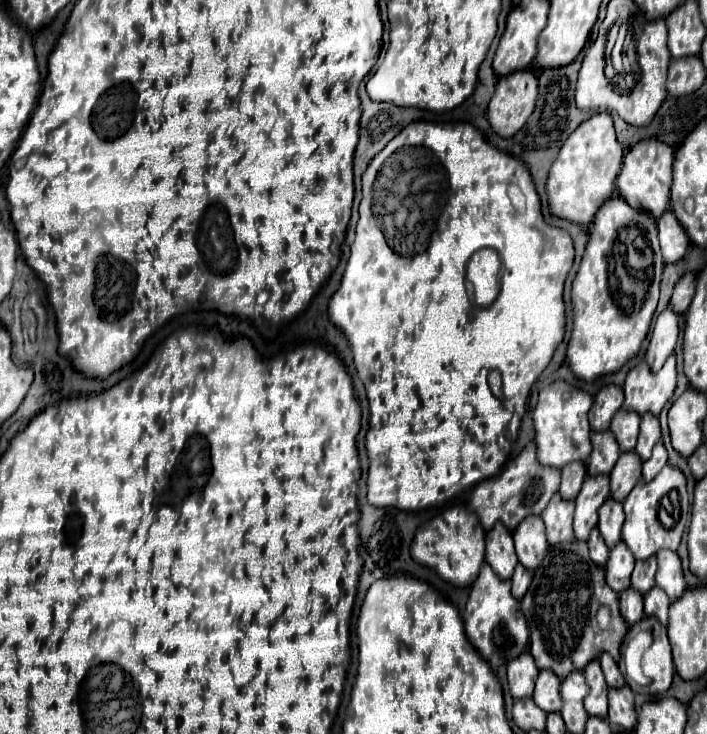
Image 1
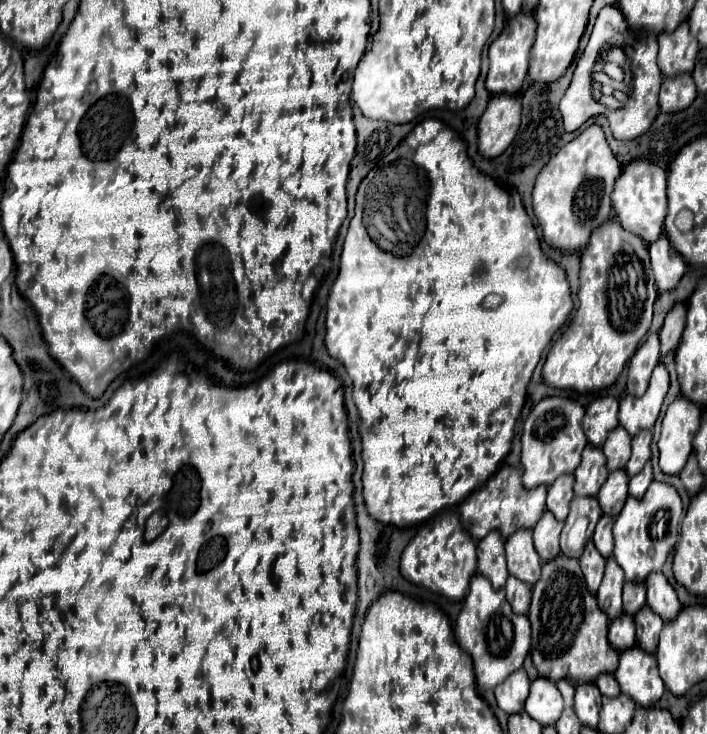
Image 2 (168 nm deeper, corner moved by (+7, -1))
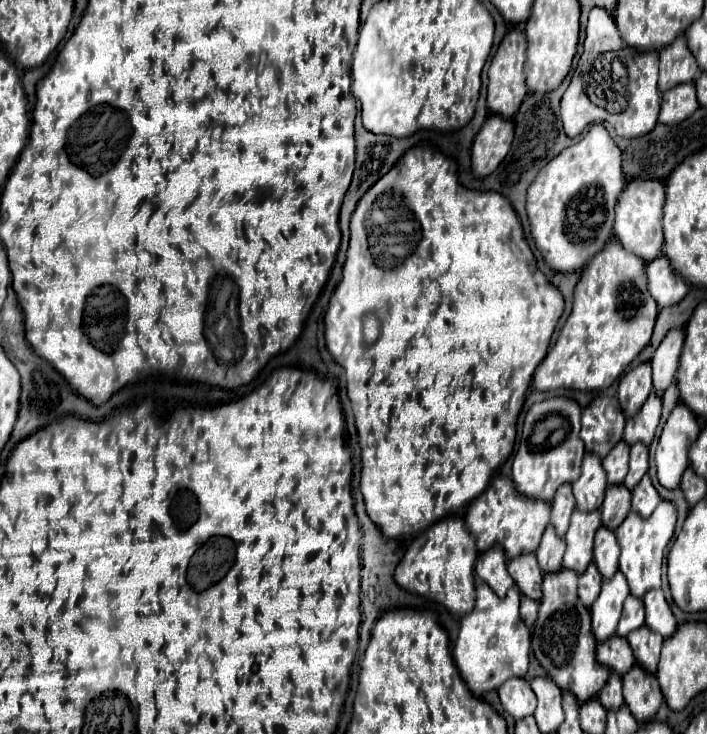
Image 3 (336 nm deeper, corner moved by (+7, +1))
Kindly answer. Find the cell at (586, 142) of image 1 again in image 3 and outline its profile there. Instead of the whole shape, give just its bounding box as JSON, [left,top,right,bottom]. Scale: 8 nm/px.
[526,125,626,273]

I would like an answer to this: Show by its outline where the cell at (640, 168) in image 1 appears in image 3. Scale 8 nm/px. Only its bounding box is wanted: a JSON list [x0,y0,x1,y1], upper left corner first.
[614,181,666,263]

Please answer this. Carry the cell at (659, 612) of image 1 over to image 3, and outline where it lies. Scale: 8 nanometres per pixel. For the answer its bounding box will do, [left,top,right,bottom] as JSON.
[628,627,664,673]

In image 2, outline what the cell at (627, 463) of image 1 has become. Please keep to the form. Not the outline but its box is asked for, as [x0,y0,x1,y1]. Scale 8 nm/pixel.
[598,469,630,517]

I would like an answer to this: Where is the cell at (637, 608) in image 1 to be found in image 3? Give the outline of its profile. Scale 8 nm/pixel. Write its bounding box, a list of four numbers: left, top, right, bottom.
[596,635,636,675]

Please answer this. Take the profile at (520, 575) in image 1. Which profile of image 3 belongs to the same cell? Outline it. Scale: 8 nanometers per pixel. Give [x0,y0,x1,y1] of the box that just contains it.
[520,595,538,627]

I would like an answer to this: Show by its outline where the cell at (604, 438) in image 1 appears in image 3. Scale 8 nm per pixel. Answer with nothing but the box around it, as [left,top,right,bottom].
[572,453,606,511]

